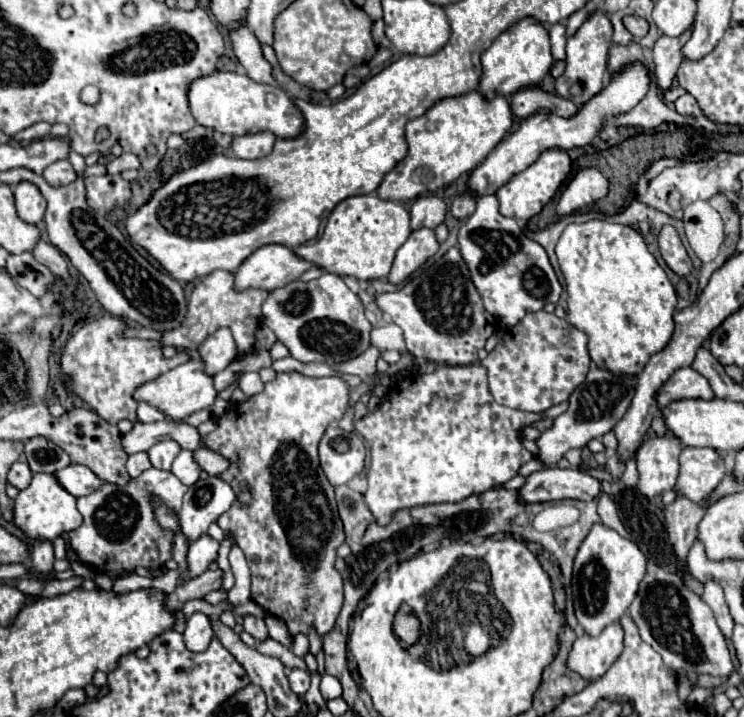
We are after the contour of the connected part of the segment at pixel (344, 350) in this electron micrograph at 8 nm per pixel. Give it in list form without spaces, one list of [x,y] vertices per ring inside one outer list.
[[[324,272],[320,278],[310,282],[294,280],[282,288],[272,290],[266,302],[262,304],[262,320],[276,334],[276,338],[290,350],[290,354],[302,362],[336,364],[362,354],[370,346],[372,324],[364,314],[364,306],[360,298],[342,282],[338,274],[330,274],[330,272]]]

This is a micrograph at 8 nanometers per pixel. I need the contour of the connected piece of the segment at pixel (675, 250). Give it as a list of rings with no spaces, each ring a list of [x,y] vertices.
[[[666,224],[660,234],[658,234],[658,244],[660,244],[660,254],[666,260],[666,264],[678,274],[678,276],[686,276],[688,272],[692,272],[692,262],[684,250],[684,244],[676,232],[674,226]]]

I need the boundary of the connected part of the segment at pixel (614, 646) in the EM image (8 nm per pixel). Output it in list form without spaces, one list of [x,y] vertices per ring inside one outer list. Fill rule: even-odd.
[[[614,622],[598,636],[582,634],[576,638],[568,656],[570,670],[584,678],[600,678],[618,660],[624,650],[624,630],[620,622]]]

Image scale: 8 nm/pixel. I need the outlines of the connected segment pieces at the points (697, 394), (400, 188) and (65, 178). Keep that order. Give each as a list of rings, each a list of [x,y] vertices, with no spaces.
[[[692,368],[676,370],[656,392],[658,408],[666,408],[670,402],[686,400],[686,398],[702,398],[702,400],[714,398],[714,392],[710,390],[710,384],[706,382],[706,378],[702,378]]]
[[[470,90],[460,96],[448,96],[438,100],[420,118],[406,124],[408,156],[384,176],[376,194],[382,200],[406,202],[424,192],[434,192],[448,186],[458,176],[472,172],[506,136],[512,128],[512,110],[504,96],[484,98],[478,90]]]
[[[56,160],[44,168],[42,176],[52,186],[64,186],[64,184],[70,184],[76,180],[76,170],[72,168],[72,164],[68,160]]]

